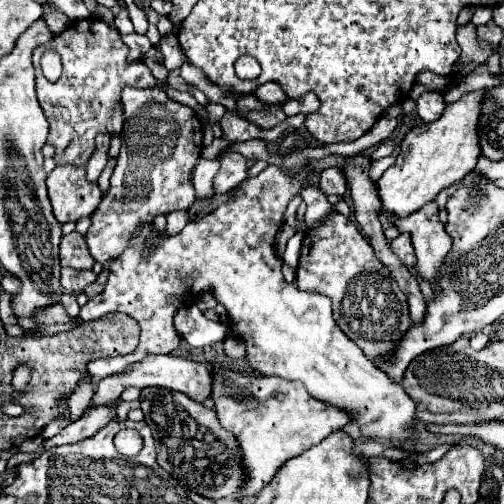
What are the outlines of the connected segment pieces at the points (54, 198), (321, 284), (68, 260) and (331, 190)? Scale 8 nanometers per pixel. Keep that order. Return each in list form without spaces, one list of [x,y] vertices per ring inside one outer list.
[[[55,166],[47,176],[49,198],[53,204],[55,218],[65,222],[77,222],[83,216],[91,216],[101,200],[97,182],[89,182],[83,166]]]
[[[333,212],[305,232],[297,266],[297,286],[331,298],[337,326],[373,362],[389,356],[395,342],[399,342],[407,332],[407,326],[411,326],[407,300],[391,272],[387,272],[387,268],[375,258],[371,244],[363,238],[353,220],[343,214]]]
[[[71,232],[71,234],[63,236],[59,254],[61,254],[61,266],[87,270],[87,268],[93,268],[93,264],[95,264],[95,260],[87,252],[85,236],[81,236],[79,232]]]
[[[327,168],[321,172],[319,176],[319,188],[323,194],[337,194],[343,196],[347,190],[345,184],[345,176],[341,172],[341,168]]]

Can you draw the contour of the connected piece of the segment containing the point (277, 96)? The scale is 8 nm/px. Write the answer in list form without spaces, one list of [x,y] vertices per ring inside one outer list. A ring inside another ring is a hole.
[[[271,82],[257,88],[251,96],[263,104],[283,104],[287,100],[287,96],[283,96],[283,88],[279,88],[279,84],[271,84]]]

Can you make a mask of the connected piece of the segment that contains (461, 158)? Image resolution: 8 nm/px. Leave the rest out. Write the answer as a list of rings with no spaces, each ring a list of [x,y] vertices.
[[[475,90],[475,92],[463,94],[457,102],[453,102],[445,108],[445,114],[439,120],[435,120],[431,124],[419,124],[403,138],[401,154],[399,154],[397,162],[379,178],[379,196],[383,202],[383,210],[393,212],[395,216],[409,216],[411,212],[419,210],[427,202],[435,200],[435,196],[443,188],[447,188],[449,184],[457,184],[467,172],[471,172],[475,168],[475,164],[481,156],[479,118],[481,118],[481,102],[485,100],[485,96],[487,96],[485,90]]]

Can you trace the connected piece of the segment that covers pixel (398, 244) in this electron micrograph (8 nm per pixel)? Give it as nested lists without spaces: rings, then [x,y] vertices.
[[[401,232],[395,240],[391,240],[391,248],[407,268],[413,268],[417,264],[413,244],[411,244],[411,236],[407,232]]]

